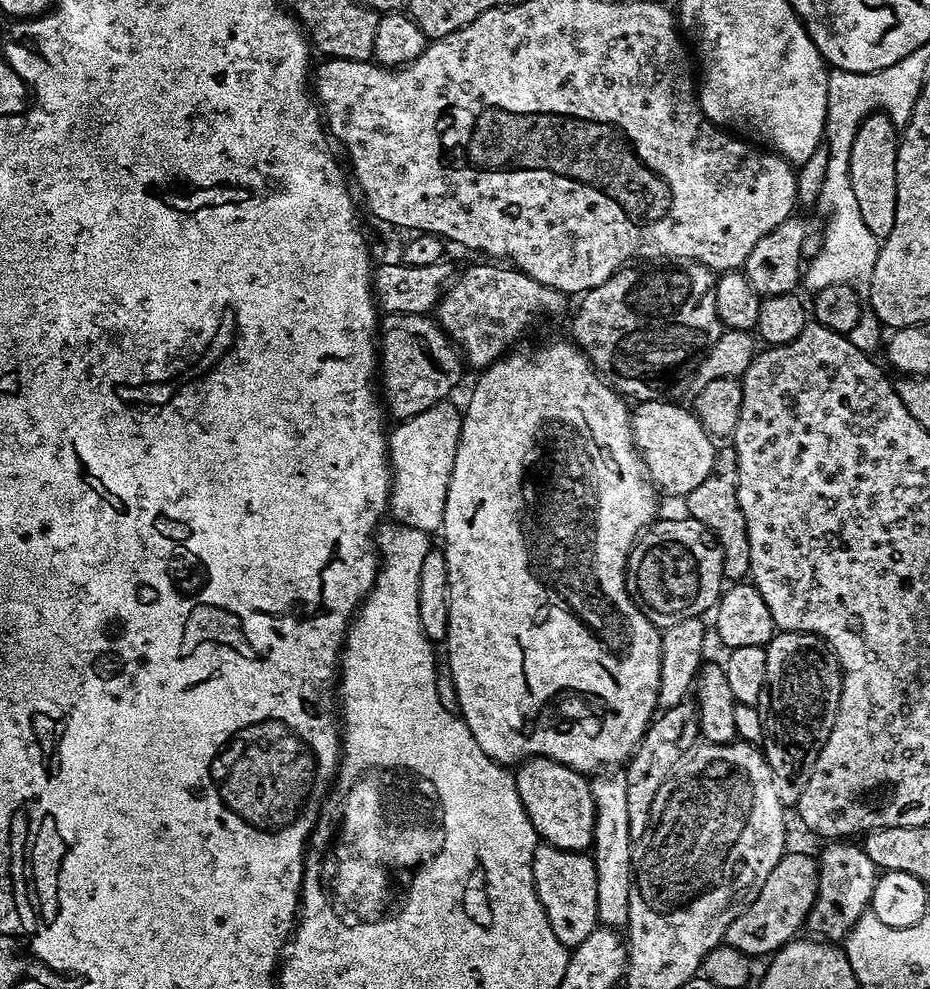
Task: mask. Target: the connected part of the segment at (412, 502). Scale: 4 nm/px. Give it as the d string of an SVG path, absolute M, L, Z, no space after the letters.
M441 402L430 406L430 410L422 410L422 414L414 414L408 420L399 421L395 425L396 429L387 433L388 462L392 470L392 492L388 495L388 512L395 523L405 524L429 534L441 531L446 510L446 494L460 441L461 419L462 412L459 407L456 409L452 402Z

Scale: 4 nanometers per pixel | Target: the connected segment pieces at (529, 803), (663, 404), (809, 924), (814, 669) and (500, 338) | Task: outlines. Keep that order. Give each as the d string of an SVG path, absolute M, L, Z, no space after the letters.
M534 756L515 769L514 779L518 798L522 798L522 806L543 843L571 852L591 849L596 807L592 785L585 773L575 772L570 766L545 756Z
M668 398L646 400L635 407L630 412L632 443L650 469L653 485L663 495L665 492L668 496L687 498L690 490L694 490L694 486L702 486L702 482L706 482L708 475L715 469L717 445L698 422L691 407L671 404Z
M832 842L824 853L819 853L818 867L820 869L820 877L818 878L818 890L814 898L814 906L810 910L806 921L806 928L813 937L819 938L825 942L840 942L847 937L848 932L858 922L858 918L862 918L862 914L869 911L872 895L876 886L876 878L878 869L876 864L870 860L864 852L863 847L856 842Z
M777 631L767 645L766 654L766 704L763 709L764 739L762 751L768 759L768 765L776 776L776 788L780 791L780 799L785 805L795 805L806 786L814 762L826 746L826 738L830 738L830 730L834 730L834 718L838 714L838 702L842 698L842 682L844 672L828 643L820 636L809 632Z
M500 262L484 263L488 264L476 264L466 269L460 277L457 275L445 287L434 309L434 319L440 329L462 353L467 367L475 370L495 364L511 349L508 347L523 334L524 327L535 316L543 312L558 315L566 300L565 293L530 278L515 267Z

